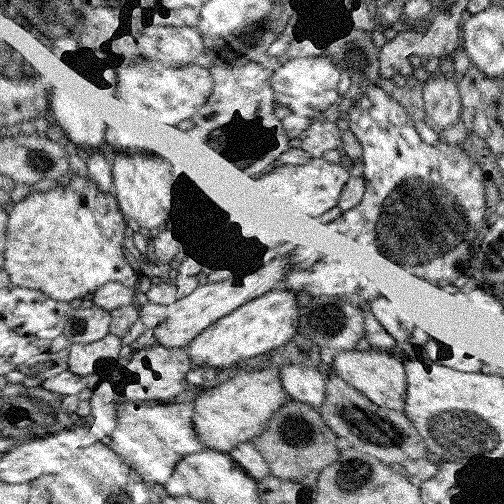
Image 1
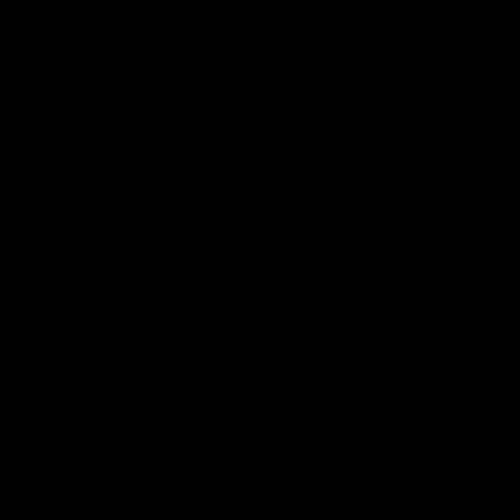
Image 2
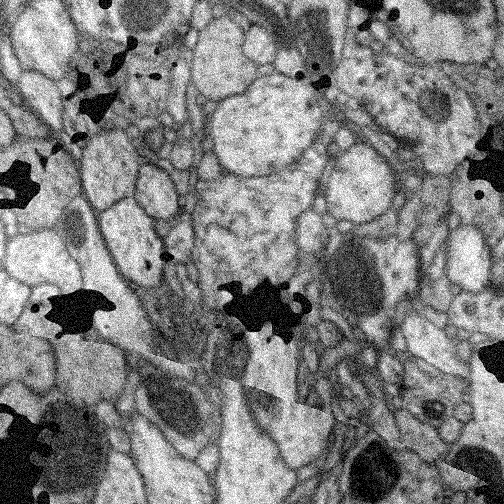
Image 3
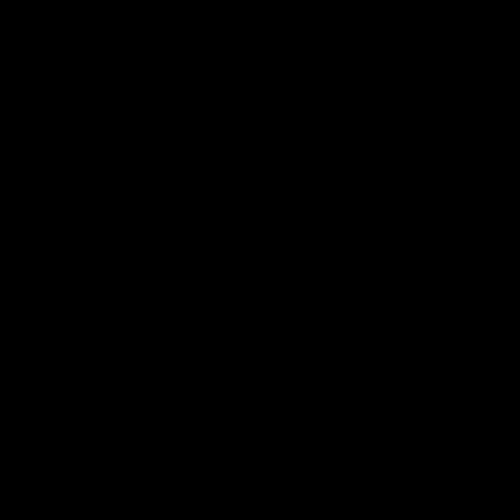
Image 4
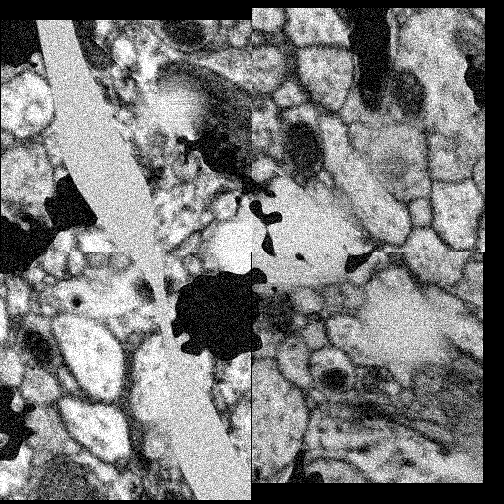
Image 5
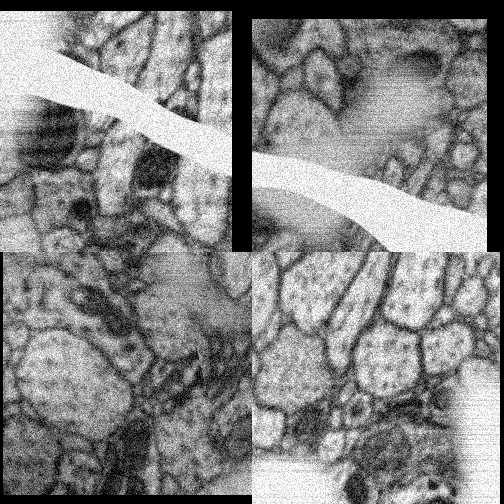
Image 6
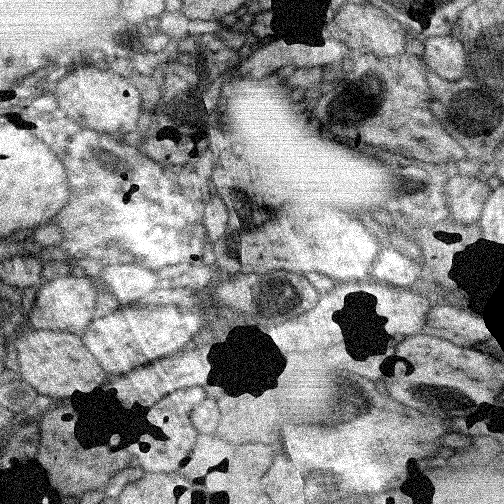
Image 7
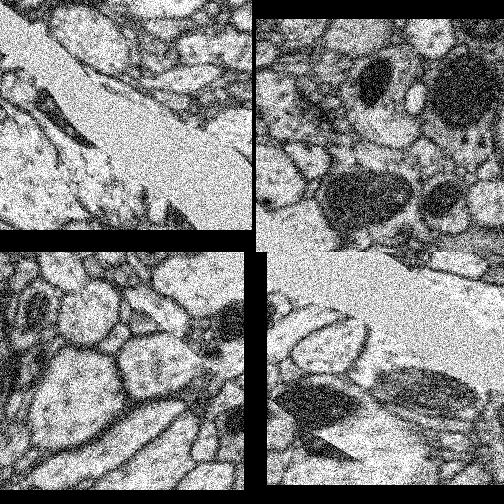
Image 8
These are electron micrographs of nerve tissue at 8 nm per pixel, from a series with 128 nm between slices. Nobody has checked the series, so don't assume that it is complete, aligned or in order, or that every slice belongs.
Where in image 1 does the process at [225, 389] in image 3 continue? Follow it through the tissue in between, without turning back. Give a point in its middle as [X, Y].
[179, 323]

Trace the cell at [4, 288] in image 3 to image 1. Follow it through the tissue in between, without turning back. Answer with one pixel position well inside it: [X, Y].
[217, 478]

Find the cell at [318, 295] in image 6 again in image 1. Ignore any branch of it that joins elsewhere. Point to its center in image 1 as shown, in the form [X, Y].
[150, 436]

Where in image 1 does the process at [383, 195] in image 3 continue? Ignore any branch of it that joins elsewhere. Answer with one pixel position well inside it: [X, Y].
[149, 194]

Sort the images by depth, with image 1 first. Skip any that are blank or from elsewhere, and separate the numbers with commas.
1, 5, 8, 6, 7, 3

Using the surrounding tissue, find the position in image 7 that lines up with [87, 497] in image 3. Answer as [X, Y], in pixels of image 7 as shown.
[375, 381]

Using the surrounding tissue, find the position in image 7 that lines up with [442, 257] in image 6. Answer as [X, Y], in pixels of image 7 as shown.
[169, 310]

